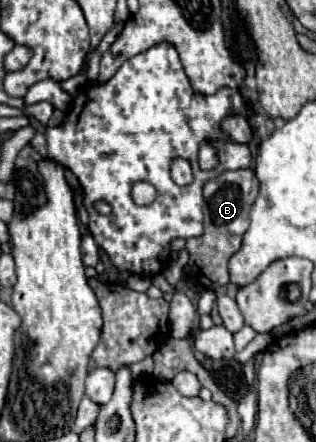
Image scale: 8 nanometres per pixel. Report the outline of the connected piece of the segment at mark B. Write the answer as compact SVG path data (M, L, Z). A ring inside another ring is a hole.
M251 168L247 170L225 170L217 178L205 182L203 198L205 198L205 232L199 238L187 240L189 252L189 270L197 276L197 280L209 288L219 290L227 286L229 258L241 248L243 234L249 228L249 212L257 200L259 182Z

